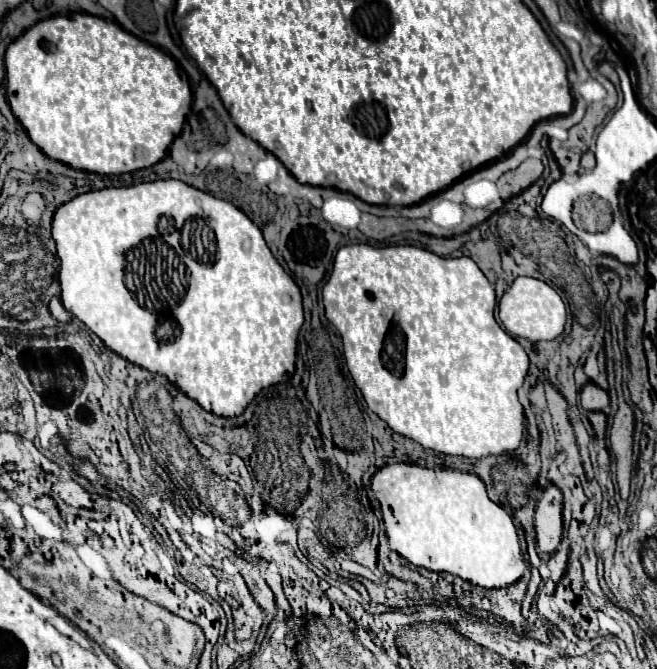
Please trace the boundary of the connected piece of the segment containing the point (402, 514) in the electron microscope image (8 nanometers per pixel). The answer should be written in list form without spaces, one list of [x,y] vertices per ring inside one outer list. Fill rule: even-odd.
[[[391,464],[373,476],[371,490],[381,504],[391,550],[403,556],[409,564],[431,572],[449,572],[481,588],[507,588],[521,580],[527,562],[521,554],[513,518],[507,510],[489,500],[485,484],[479,476],[457,470],[431,470],[417,464]]]

